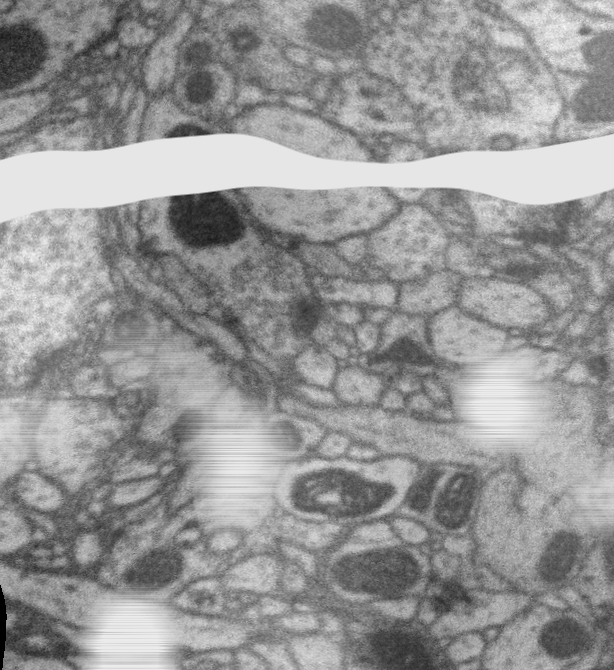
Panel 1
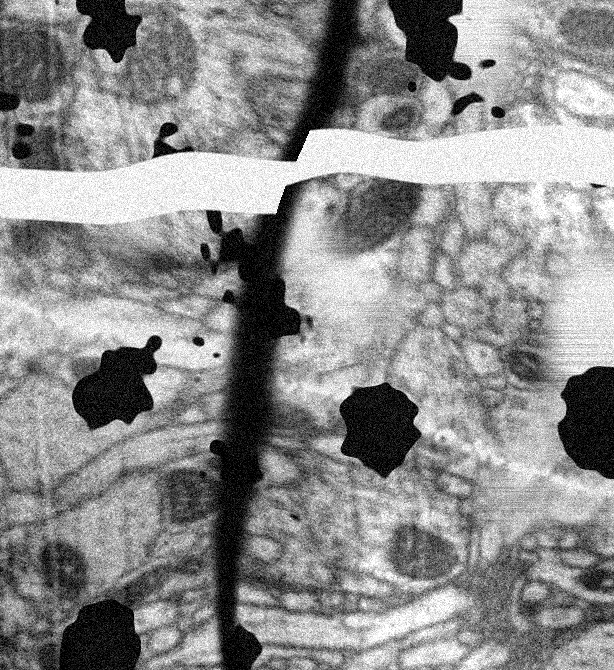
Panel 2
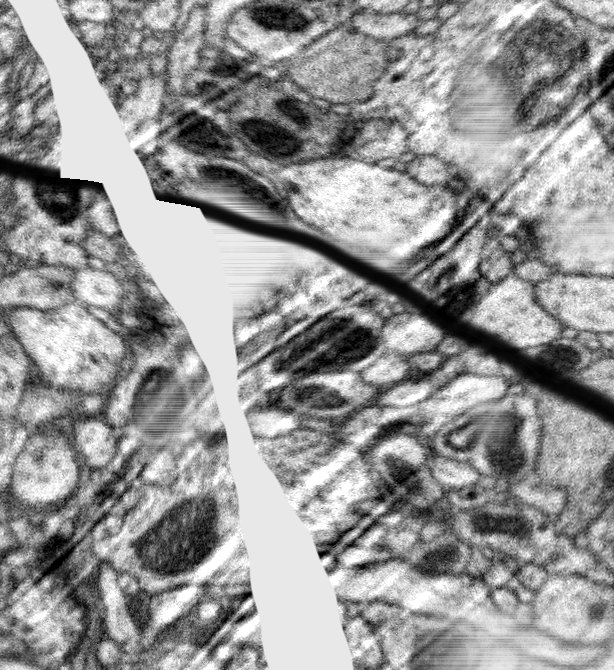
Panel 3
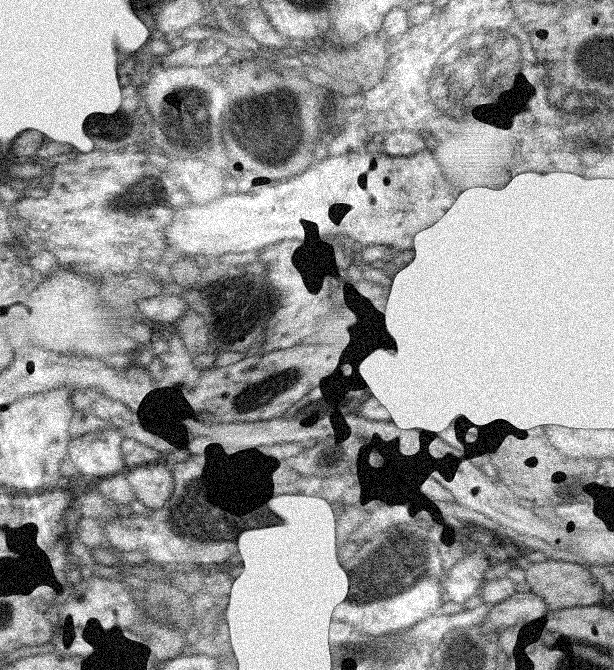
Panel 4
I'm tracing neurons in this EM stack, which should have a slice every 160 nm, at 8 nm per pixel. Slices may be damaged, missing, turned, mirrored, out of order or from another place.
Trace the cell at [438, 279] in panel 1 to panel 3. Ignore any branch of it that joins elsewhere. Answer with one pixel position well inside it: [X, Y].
[495, 264]

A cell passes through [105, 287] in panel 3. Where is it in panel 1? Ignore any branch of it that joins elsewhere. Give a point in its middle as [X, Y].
[128, 371]

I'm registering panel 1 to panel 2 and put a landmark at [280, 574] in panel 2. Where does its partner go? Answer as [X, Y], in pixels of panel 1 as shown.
[312, 586]

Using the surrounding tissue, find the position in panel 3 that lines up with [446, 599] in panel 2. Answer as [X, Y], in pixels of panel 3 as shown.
[134, 611]

